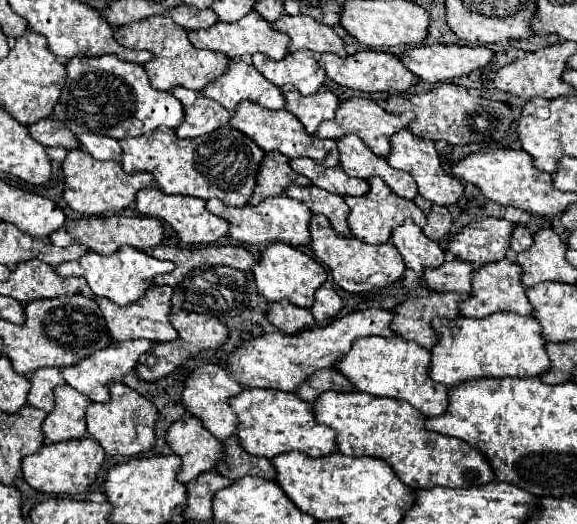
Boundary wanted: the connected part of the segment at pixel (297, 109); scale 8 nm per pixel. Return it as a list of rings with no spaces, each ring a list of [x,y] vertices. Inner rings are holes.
[[[288,84],[280,90],[286,98],[286,110],[302,122],[302,126],[308,134],[312,134],[320,122],[332,120],[336,108],[340,104],[336,94],[332,94],[330,90],[320,90],[312,96],[302,96],[296,88],[292,88]]]

